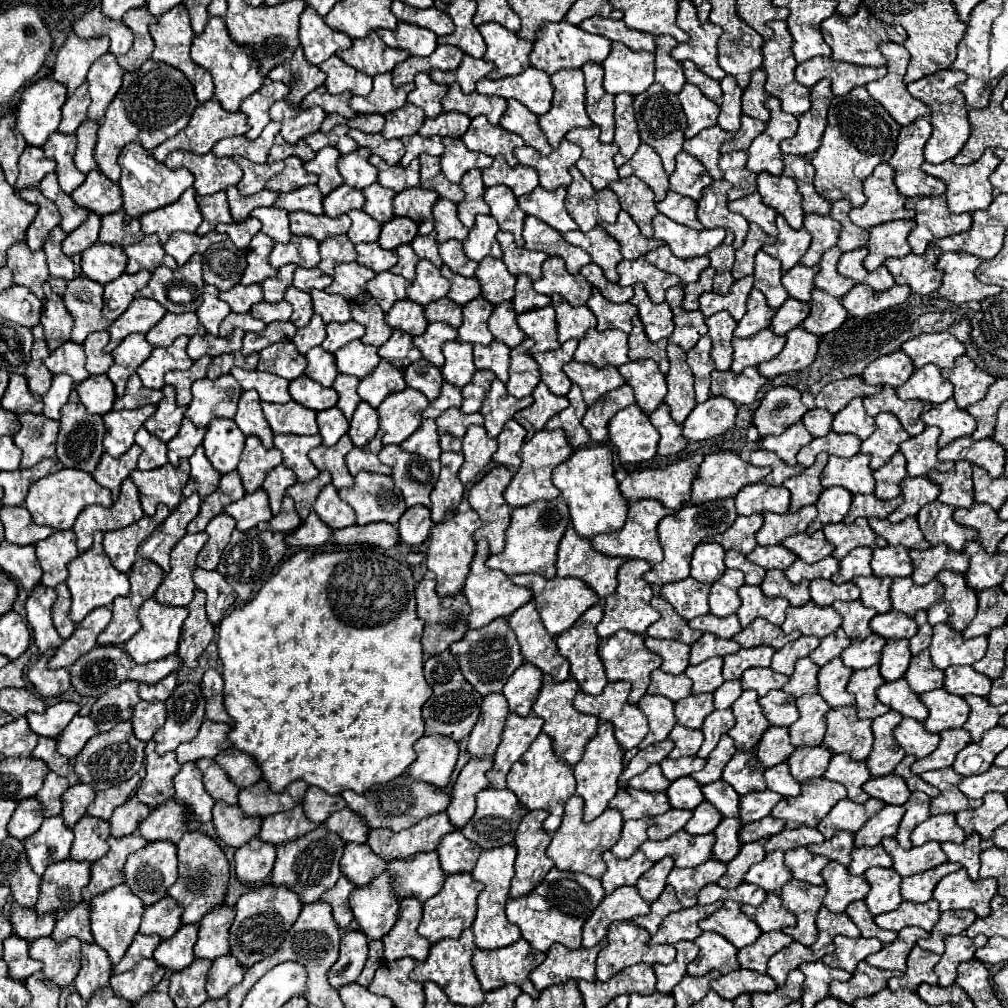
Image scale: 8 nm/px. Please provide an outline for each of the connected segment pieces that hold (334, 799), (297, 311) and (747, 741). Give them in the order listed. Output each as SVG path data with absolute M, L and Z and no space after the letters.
M310 786L306 790L306 796L304 796L304 812L306 816L316 822L316 824L322 824L326 822L326 818L336 812L336 810L342 810L346 808L346 802L342 796L330 796L328 792L316 788L316 786Z
M290 286L288 290L286 290L286 294L284 294L284 300L292 306L292 324L296 326L296 328L302 328L302 326L306 326L308 322L310 322L310 318L312 318L312 314L314 314L314 310L312 310L312 302L310 302L310 294L308 292L302 292L302 290L298 290L298 288L294 288L294 286Z
M744 690L742 696L732 704L732 712L736 724L730 728L728 736L732 736L738 750L754 750L770 726L762 706L758 704L758 694L754 690Z

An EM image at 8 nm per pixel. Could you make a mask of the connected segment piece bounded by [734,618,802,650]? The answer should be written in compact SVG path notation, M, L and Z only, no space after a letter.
M758 618L758 620L750 622L750 626L742 628L742 630L734 636L734 640L736 640L742 648L754 648L754 646L766 644L766 646L772 646L774 650L780 650L782 646L786 646L788 642L792 642L792 640L796 640L796 638L800 638L800 636L802 636L800 632L784 634L780 626L770 624L768 620Z

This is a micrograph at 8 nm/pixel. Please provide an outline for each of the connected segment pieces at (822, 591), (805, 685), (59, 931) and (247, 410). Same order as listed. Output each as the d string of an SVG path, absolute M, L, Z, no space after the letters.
M812 580L810 596L818 606L830 606L836 600L858 600L860 588L854 582L834 584L830 580Z
M800 658L784 690L796 698L804 694L816 694L818 692L818 670L820 666L816 666L810 658Z
M80 902L68 912L56 912L56 928L52 938L56 942L64 942L70 936L80 938L82 942L94 942L90 930L90 902Z
M256 390L250 392L242 392L240 402L238 402L238 414L234 418L234 422L238 424L238 428L244 432L244 436L258 436L262 440L262 444L266 448L272 448L272 430L262 414L262 406L260 406L260 398Z

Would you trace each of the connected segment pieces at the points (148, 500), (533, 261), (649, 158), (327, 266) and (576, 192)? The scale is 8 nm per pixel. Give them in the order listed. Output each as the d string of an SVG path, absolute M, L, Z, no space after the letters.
M182 459L178 466L172 466L168 462L148 472L134 470L130 474L130 480L138 488L144 514L146 516L154 514L158 504L166 504L170 510L174 510L182 500L182 489L188 481L188 473L190 473L188 459Z
M498 232L496 234L500 246L502 246L502 260L506 264L506 268L518 276L518 274L528 274L532 280L538 280L542 276L542 262L548 258L548 254L544 252L530 252L526 248L518 248L514 244L514 236L508 232Z
M640 144L640 148L636 150L636 154L618 168L620 178L628 178L628 176L638 176L640 180L644 180L652 192L656 194L656 202L666 198L668 192L668 174L662 168L660 156L656 154L656 150L648 144Z
M340 234L340 236L332 236L332 238L326 238L324 242L320 242L320 256L322 256L322 262L318 264L318 268L324 274L332 276L334 266L338 262L356 260L356 250L354 250L354 244L350 242L350 238L346 234Z
M576 166L570 170L572 184L566 194L566 210L578 224L582 232L596 226L600 220L604 222L616 222L620 212L620 200L618 194L614 194L610 188L598 192L592 188L592 184L580 174Z

